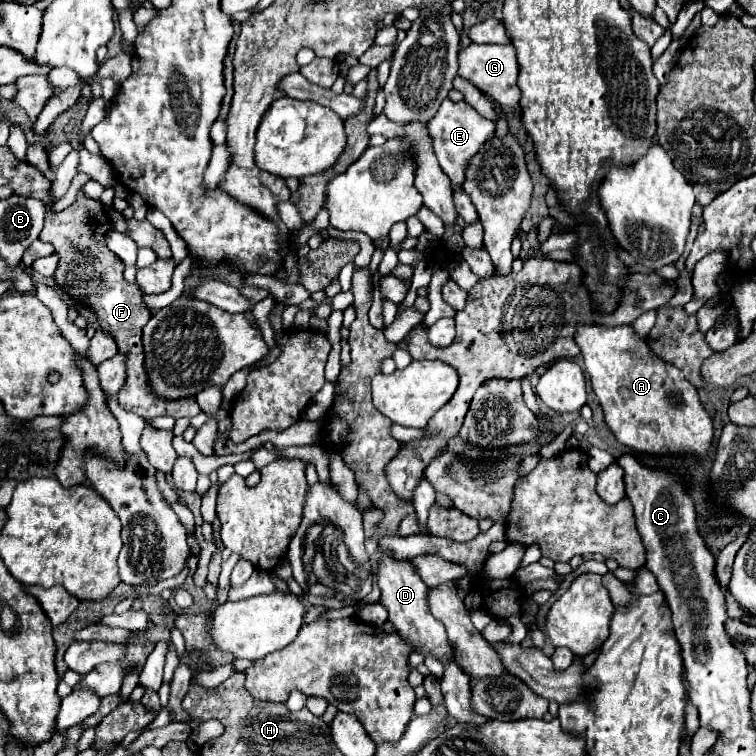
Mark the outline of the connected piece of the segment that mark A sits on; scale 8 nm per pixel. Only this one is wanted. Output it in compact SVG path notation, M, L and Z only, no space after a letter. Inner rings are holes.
M578 324L576 344L582 350L584 366L604 410L606 424L618 442L648 456L704 456L710 450L714 438L712 418L700 404L696 388L676 366L656 358L648 344L634 334L632 326L604 328Z

